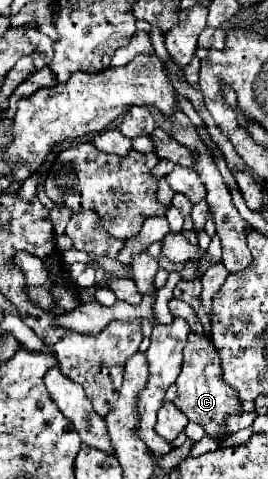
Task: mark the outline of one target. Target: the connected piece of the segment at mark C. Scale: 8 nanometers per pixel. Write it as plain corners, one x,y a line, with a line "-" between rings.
190,332
188,342
184,346
184,364
182,364
182,372
176,380
176,386
178,386
176,406
188,416
190,422
200,424
210,438
218,438
222,444
222,440
230,436
224,430
226,416
228,414
240,414
242,402
238,400
238,394
222,380
222,368
220,368
218,352
208,342
208,338
204,334

